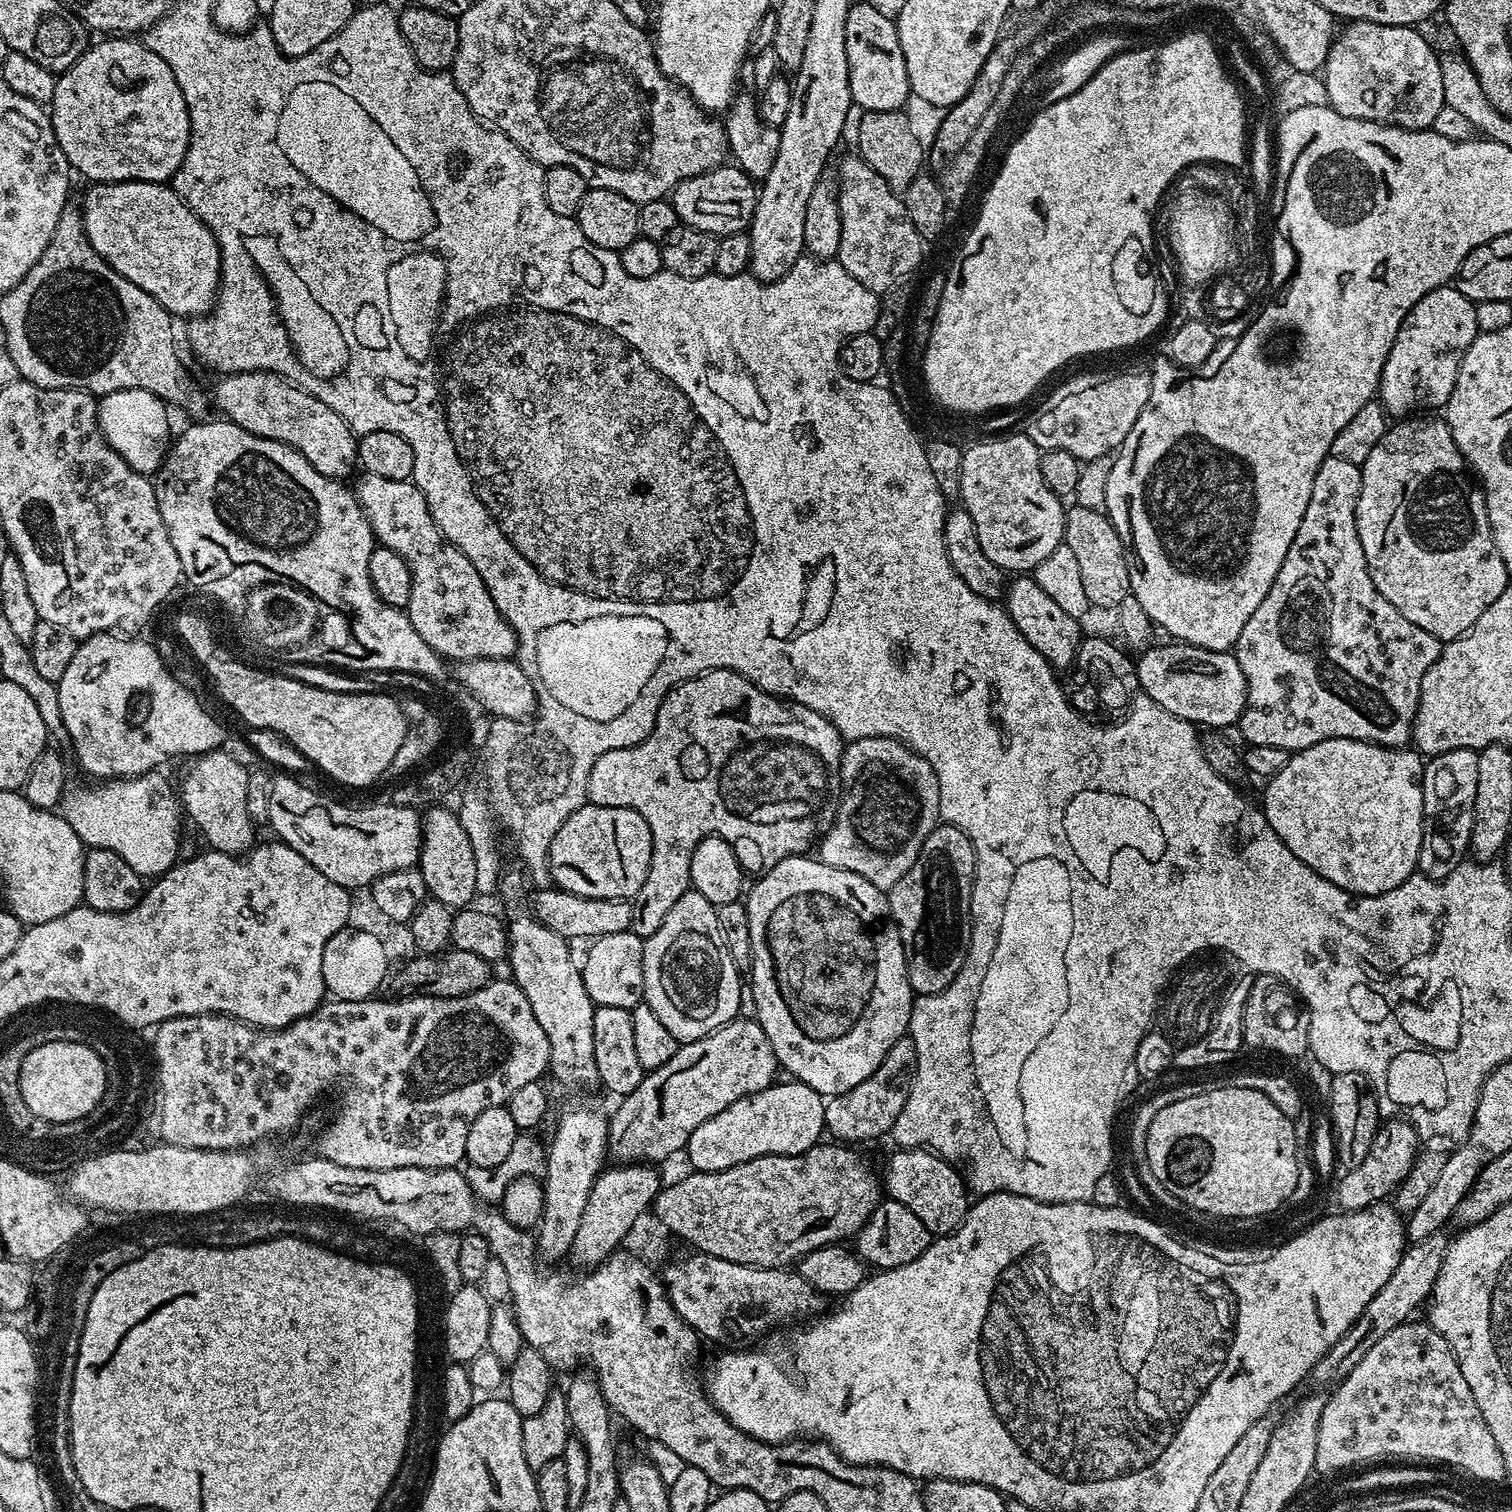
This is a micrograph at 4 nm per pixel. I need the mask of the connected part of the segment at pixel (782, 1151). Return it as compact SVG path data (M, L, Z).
M773 1082L766 1090L738 1098L738 1102L726 1106L722 1114L714 1114L714 1118L702 1122L702 1126L698 1126L694 1134L690 1134L686 1157L688 1156L691 1167L697 1172L721 1172L730 1166L738 1166L742 1162L763 1156L801 1156L806 1150L817 1147L825 1135L825 1103L825 1097L810 1090L810 1086L799 1082L786 1085Z

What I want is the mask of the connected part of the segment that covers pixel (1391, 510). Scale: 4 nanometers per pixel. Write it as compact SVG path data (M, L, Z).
M1404 418L1393 423L1389 427L1388 433L1378 442L1378 446L1374 446L1374 450L1370 450L1370 458L1366 458L1366 462L1360 465L1362 486L1356 503L1358 542L1362 542L1362 554L1366 554L1368 573L1378 594L1382 594L1382 598L1386 598L1386 602L1390 602L1390 606L1394 606L1394 610L1398 610L1398 614L1402 614L1402 618L1410 618L1410 622L1414 622L1414 626L1422 626L1422 630L1426 630L1426 634L1434 634L1434 638L1438 638L1441 642L1447 642L1458 639L1460 635L1470 630L1470 626L1474 626L1474 622L1478 622L1478 618L1482 618L1482 610L1486 610L1486 606L1490 606L1490 602L1498 599L1498 594L1502 594L1502 590L1509 588L1510 574L1502 562L1502 554L1498 554L1498 546L1494 542L1494 534L1490 530L1484 490L1474 483L1465 458L1450 434L1447 419L1416 419L1420 418Z

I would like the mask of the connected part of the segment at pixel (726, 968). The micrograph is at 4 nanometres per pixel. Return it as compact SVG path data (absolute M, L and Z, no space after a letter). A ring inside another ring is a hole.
M695 890L682 894L682 898L674 902L670 914L666 914L666 922L662 922L662 926L658 926L658 930L644 940L643 1003L648 1004L654 1014L658 1014L662 1026L666 1026L666 1030L670 1030L678 1042L697 1040L737 1019L741 983L741 973L734 966L734 958L730 958L730 950L726 950L726 942L718 926L716 905Z

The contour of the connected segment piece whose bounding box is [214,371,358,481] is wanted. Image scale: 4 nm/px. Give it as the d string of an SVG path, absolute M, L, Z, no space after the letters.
M229 372L221 375L219 379L220 381L216 384L216 400L214 396L215 407L217 404L224 411L221 413L233 424L242 426L242 430L246 430L258 438L282 442L286 446L298 450L298 454L302 454L302 458L306 458L306 462L310 462L310 466L314 466L314 470L318 470L318 474L326 474L326 478L331 480L343 481L348 478L344 476L351 474L352 467L354 469L357 467L357 433L352 431L352 427L338 413L330 410L330 406L326 406L326 402L314 398L314 394L310 394L304 388L296 387L295 384L289 384L277 372Z

